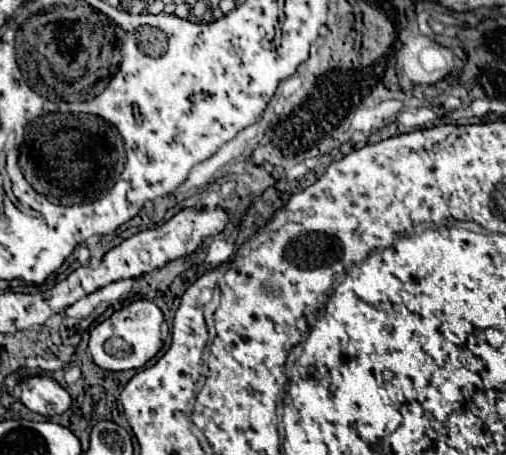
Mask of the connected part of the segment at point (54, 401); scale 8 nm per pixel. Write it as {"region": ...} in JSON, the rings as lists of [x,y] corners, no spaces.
{"region":[[[30,377],[20,383],[20,401],[44,417],[62,415],[70,407],[70,395],[50,377]]]}

